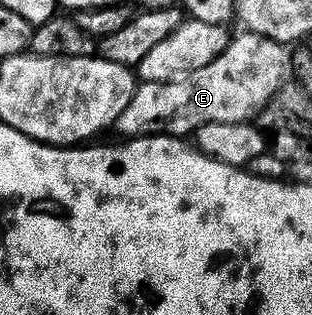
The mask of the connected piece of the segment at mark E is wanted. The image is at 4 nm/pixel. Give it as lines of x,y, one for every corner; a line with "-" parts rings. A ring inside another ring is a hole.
247,30
241,36
233,35
229,39
226,50
214,58
206,66
181,75
175,80
145,80
137,83
130,102
126,102
126,110
118,114
114,128
121,132
121,137
137,136
174,136
184,138
195,133
197,128
206,126
206,122
238,122
239,124
259,117
260,111
270,102
270,98
282,85
289,83
293,75
292,58
289,49
269,36
259,36

